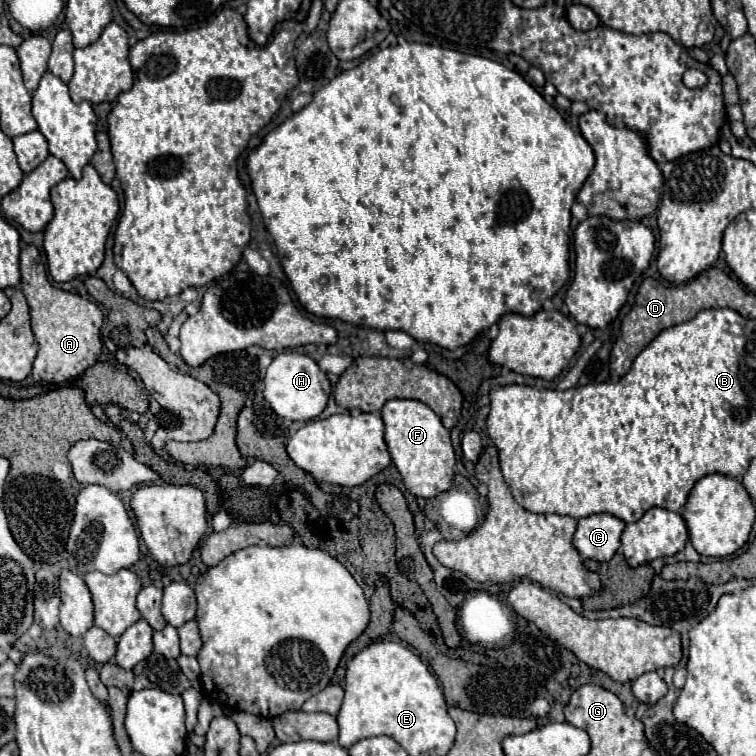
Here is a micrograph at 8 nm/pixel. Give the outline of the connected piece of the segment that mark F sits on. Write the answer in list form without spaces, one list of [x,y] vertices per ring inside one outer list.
[[[391,399],[383,405],[381,417],[385,421],[385,443],[407,491],[425,499],[447,491],[455,475],[455,451],[449,431],[443,427],[441,419],[431,411],[431,407],[415,399]]]

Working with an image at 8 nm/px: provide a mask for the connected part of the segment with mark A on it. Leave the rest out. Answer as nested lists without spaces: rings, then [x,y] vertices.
[[[25,245],[21,249],[21,291],[29,303],[31,327],[39,345],[39,353],[31,371],[35,381],[65,383],[69,379],[77,379],[87,367],[97,363],[103,347],[99,339],[99,329],[103,325],[101,309],[77,293],[67,293],[53,287],[47,279],[45,265],[35,245]]]

